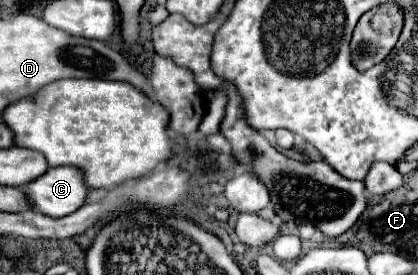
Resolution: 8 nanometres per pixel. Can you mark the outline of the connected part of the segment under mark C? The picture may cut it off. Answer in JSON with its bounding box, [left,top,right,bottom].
[24,166,88,218]

